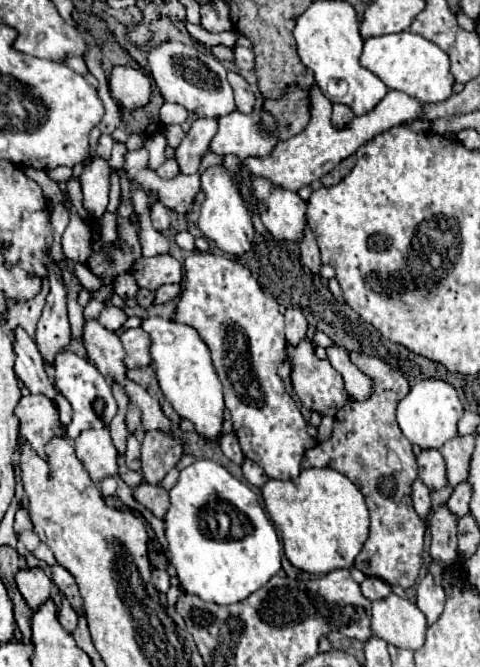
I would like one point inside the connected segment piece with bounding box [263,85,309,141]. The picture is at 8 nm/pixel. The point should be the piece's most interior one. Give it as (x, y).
(292, 112)

